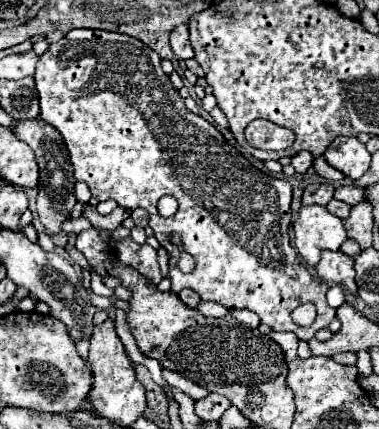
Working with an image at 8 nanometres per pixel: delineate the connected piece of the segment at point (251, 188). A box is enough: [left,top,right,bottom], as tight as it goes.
[35,30,335,340]

